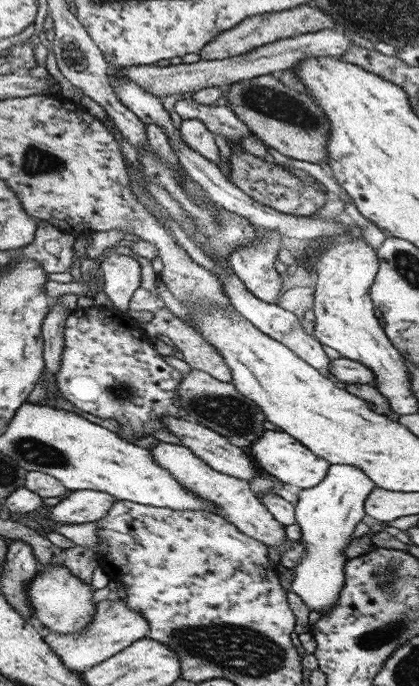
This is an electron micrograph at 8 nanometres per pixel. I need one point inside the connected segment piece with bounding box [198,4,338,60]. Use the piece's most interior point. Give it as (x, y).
(253, 32)

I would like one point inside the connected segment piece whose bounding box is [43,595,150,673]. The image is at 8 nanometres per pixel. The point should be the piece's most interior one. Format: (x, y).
(114, 627)

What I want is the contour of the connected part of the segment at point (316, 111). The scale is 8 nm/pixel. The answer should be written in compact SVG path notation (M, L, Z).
M268 74L234 82L225 95L228 100L226 105L232 107L236 117L260 142L296 160L312 164L328 160L328 117L310 94L298 92L280 82L277 75Z

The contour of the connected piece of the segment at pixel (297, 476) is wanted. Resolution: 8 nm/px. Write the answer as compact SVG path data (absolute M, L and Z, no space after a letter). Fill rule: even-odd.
M266 430L256 442L247 448L254 463L262 468L266 476L275 482L294 485L300 489L315 488L326 479L330 468L330 461L314 454L310 449L299 443L294 437L284 431Z

